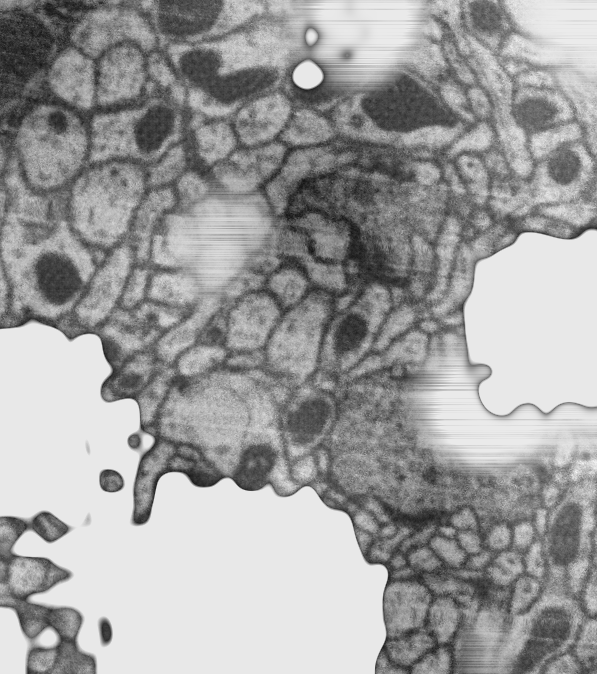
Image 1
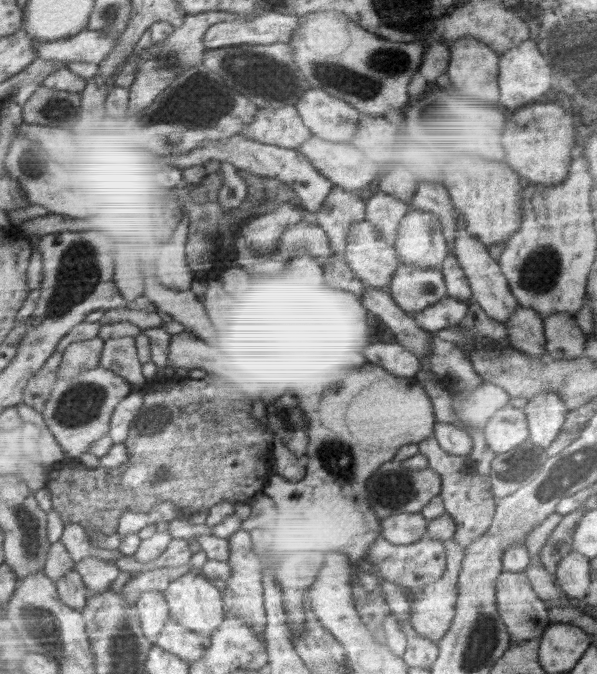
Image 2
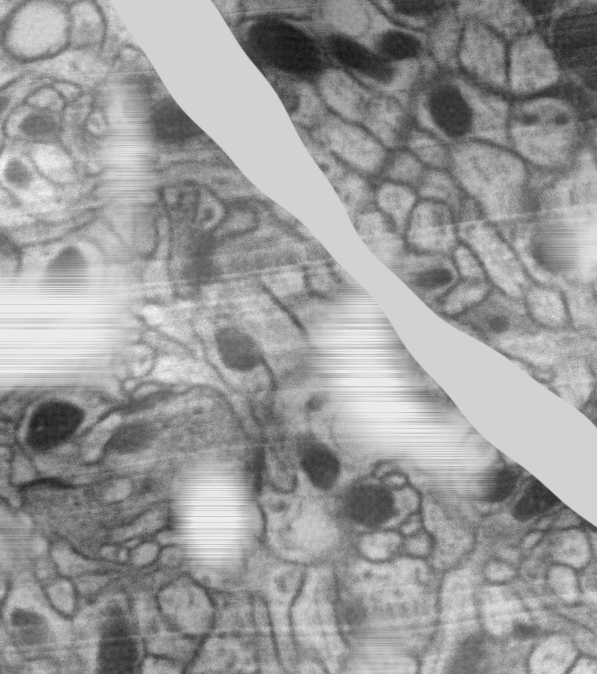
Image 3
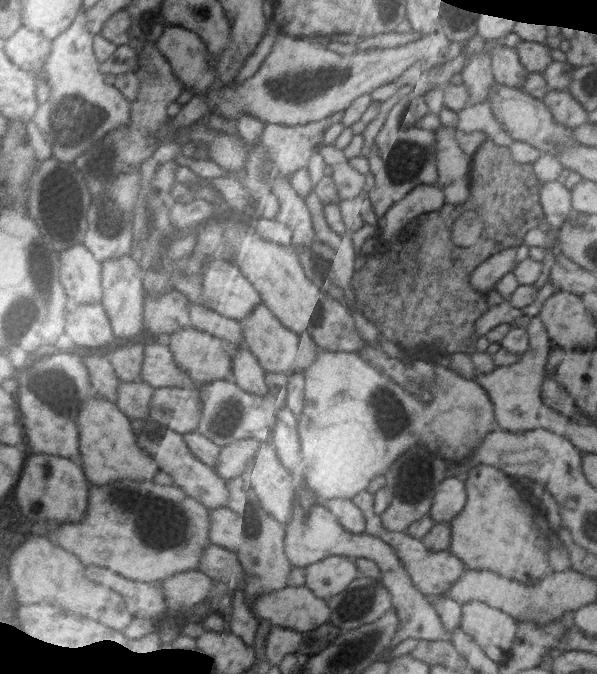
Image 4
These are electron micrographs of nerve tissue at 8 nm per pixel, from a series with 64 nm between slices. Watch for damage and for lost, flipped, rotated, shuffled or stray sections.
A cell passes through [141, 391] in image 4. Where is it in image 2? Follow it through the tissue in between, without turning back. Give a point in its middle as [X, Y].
[433, 197]

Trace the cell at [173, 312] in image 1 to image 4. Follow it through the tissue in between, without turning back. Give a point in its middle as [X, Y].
[232, 460]

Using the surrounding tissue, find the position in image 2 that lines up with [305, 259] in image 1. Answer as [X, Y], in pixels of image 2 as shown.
[291, 259]

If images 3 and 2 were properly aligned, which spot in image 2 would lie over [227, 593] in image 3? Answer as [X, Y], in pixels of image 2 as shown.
[236, 585]

